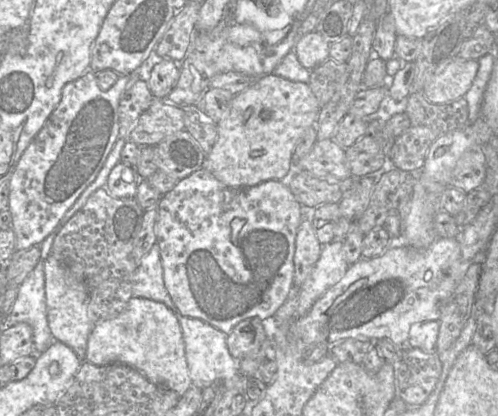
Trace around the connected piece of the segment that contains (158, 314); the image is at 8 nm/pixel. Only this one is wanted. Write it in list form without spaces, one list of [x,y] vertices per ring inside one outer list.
[[[132,297],[129,300],[126,309],[119,316],[94,324],[94,327],[88,337],[85,361],[90,362],[91,364],[96,366],[104,366],[111,363],[120,363],[132,367],[141,372],[150,382],[163,388],[175,391],[179,395],[179,397],[181,397],[192,385],[188,372],[188,366],[185,356],[185,345],[180,323],[173,311],[169,309],[165,304],[151,299]]]

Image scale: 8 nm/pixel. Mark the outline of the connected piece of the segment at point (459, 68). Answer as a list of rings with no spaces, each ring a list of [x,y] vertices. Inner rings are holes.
[[[454,59],[433,76],[422,93],[432,104],[456,101],[468,92],[478,68],[478,60]]]

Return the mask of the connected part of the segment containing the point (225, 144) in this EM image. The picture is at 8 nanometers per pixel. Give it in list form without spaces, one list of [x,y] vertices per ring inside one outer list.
[[[275,74],[262,76],[261,78],[257,79],[248,89],[234,96],[225,116],[217,123],[217,141],[211,152],[206,155],[203,168],[211,172],[216,179],[229,187],[252,187],[269,180],[287,181],[295,170],[292,162],[294,149],[303,133],[308,128],[315,126],[320,109],[321,106],[308,83],[293,82]]]

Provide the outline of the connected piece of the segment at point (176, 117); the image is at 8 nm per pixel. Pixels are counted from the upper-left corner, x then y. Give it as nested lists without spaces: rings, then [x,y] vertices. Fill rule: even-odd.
[[[155,98],[139,117],[130,140],[139,147],[157,146],[167,137],[184,130],[185,110],[168,98]]]

